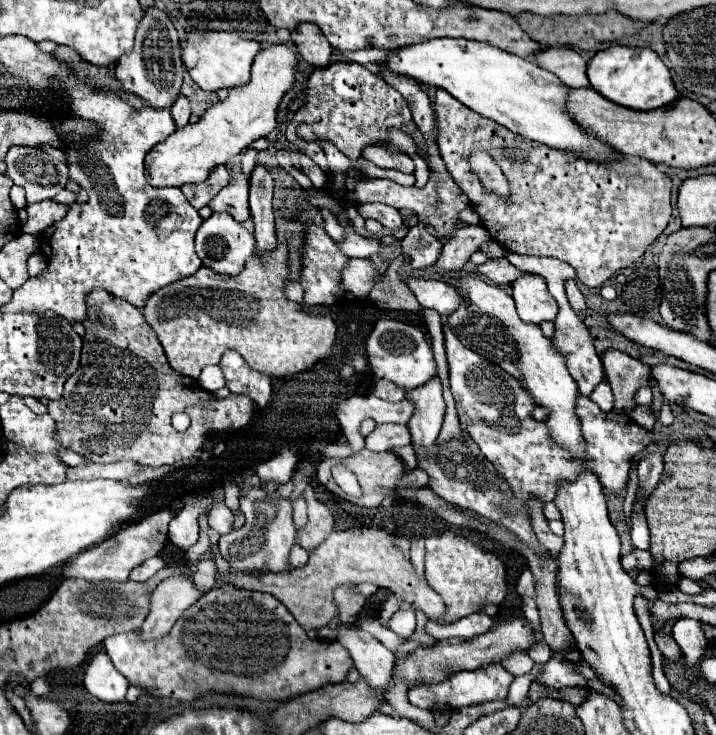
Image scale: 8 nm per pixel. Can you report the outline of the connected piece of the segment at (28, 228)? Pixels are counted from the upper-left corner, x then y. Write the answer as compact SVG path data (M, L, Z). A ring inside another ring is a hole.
M52 200L38 202L38 204L28 204L28 206L26 206L28 220L26 220L26 224L22 226L22 230L28 232L28 234L32 234L32 236L38 236L38 234L42 234L48 226L56 224L58 220L62 220L62 218L66 216L66 210L68 210L68 206L56 204L56 202L52 202Z

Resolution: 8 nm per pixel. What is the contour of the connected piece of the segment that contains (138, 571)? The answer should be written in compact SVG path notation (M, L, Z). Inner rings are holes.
M154 556L154 558L148 558L144 564L140 564L138 568L134 568L130 572L130 580L138 580L138 582L144 582L148 578L152 578L160 568L164 568L164 560L160 556Z

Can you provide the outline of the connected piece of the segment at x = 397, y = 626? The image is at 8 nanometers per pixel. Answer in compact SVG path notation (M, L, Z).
M398 610L388 622L388 628L400 636L408 636L408 632L412 632L412 626L414 626L414 612L412 610Z

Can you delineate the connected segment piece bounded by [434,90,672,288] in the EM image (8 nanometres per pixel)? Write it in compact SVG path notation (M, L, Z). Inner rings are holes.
M436 90L434 112L438 128L438 148L448 166L448 172L472 200L472 206L478 212L482 226L490 232L490 236L508 252L528 256L550 256L570 264L576 270L576 278L590 288L602 286L614 272L632 266L646 252L646 248L664 232L672 216L672 182L662 166L656 166L644 158L620 156L612 162L596 164L594 160L572 156L572 152L556 152L556 148L544 148L544 144L536 144L528 138L516 136L498 122L492 122L480 116L478 112L472 112L446 90ZM474 150L488 152L500 164L510 184L508 198L488 192L476 178L472 180L468 156Z

